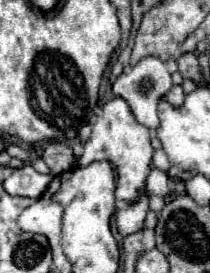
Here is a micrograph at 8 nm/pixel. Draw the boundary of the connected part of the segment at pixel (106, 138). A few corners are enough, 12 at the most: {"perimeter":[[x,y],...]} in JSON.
{"perimeter":[[114,96],[84,142],[80,166],[108,160],[116,198],[134,202],[150,172],[150,132]]}

